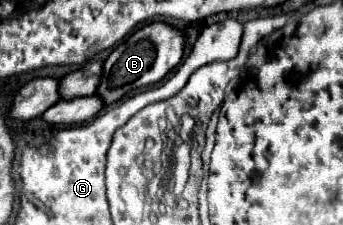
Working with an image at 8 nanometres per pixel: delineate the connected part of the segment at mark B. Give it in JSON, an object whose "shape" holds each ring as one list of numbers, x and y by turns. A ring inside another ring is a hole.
{"shape":[[165,22,145,24,107,56,103,66,103,80,97,88,97,94,103,98,107,106,119,102,125,94,133,92,133,88,143,88,161,82,161,78,181,62,183,50,185,50,185,34,179,28]]}

